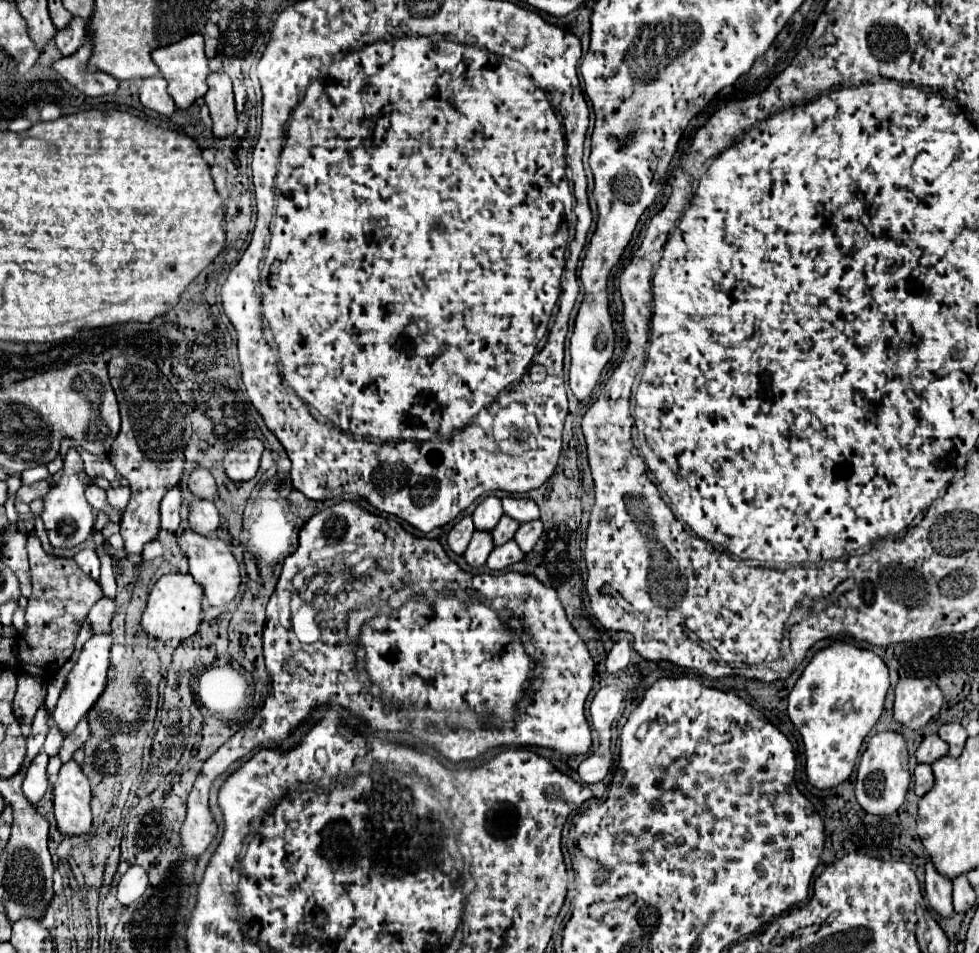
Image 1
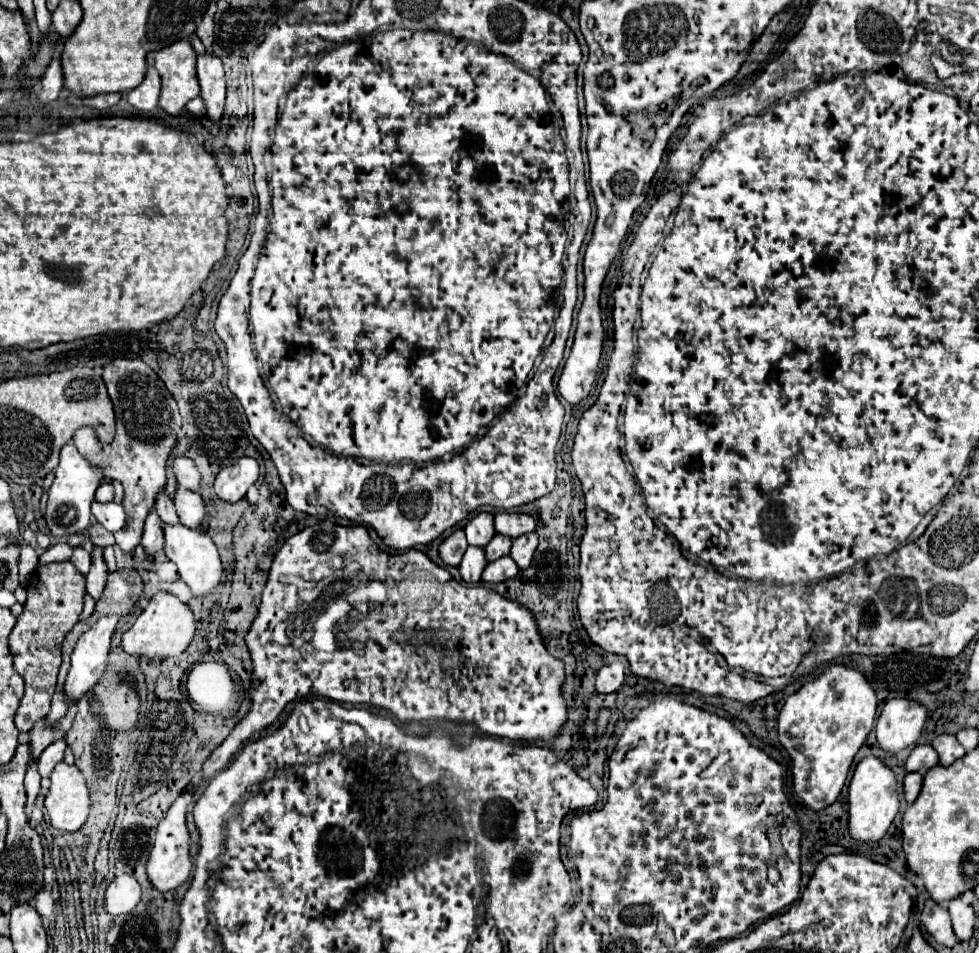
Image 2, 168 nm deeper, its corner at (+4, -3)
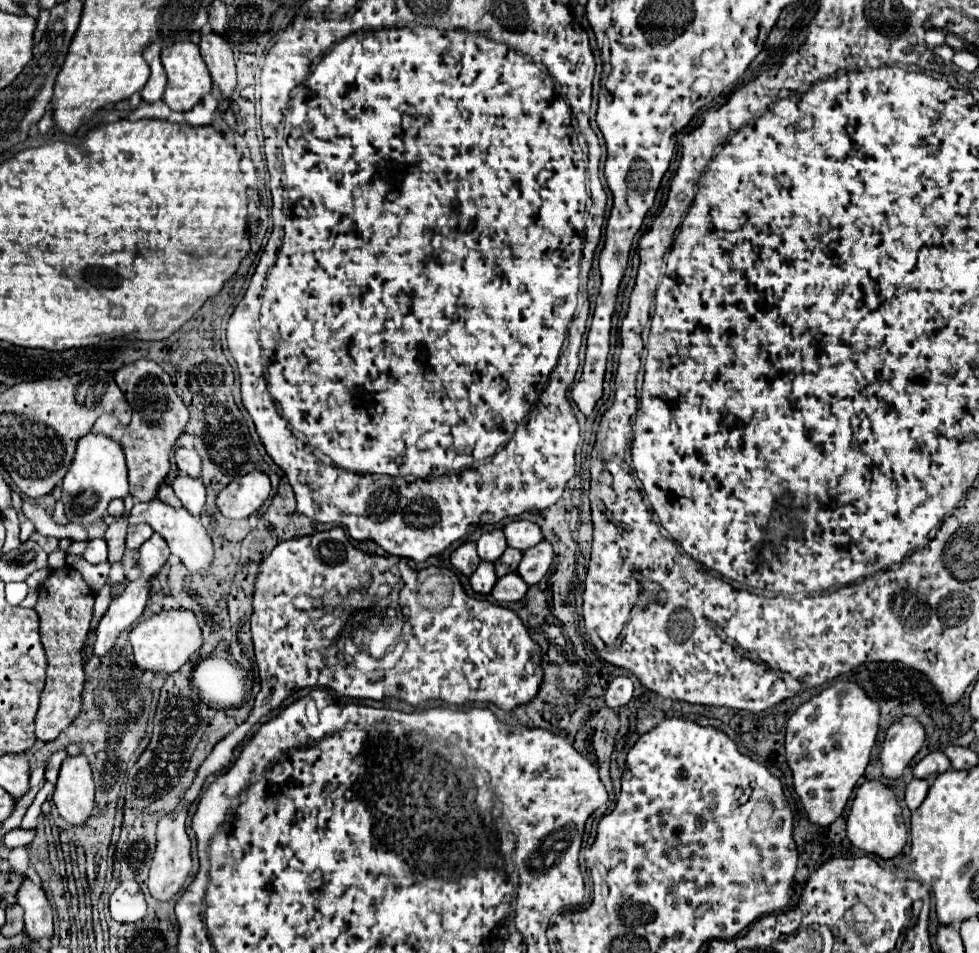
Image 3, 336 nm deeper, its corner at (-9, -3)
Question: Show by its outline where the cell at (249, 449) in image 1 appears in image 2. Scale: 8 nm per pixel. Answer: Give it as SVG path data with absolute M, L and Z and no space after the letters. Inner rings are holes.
M240 458L234 466L224 468L214 480L214 494L222 502L238 502L246 496L246 490L256 484L260 472L254 458Z

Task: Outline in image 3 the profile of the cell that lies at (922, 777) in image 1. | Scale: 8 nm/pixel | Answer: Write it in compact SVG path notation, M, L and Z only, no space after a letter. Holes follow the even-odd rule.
M913 778L909 784L907 784L907 790L905 790L905 802L911 810L919 808L921 802L925 800L927 796L927 790L929 790L929 782L927 780L919 780L919 778Z

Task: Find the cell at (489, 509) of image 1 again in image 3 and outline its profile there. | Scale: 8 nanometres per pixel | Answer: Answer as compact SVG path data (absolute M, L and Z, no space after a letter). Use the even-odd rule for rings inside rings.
M491 530L483 532L481 538L477 540L477 552L481 560L495 562L507 548L507 540L503 536L503 530Z

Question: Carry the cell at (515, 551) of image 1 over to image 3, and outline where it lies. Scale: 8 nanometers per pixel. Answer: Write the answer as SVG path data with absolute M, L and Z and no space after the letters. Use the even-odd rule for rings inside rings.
M509 572L509 576L501 576L497 580L491 590L491 596L497 602L517 602L525 596L527 588L529 586L525 584L525 580L521 580L521 576L517 576L517 572Z

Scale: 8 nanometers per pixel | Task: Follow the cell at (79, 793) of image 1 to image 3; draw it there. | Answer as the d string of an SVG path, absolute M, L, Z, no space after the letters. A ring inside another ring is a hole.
M83 754L67 756L61 764L53 804L61 818L73 826L83 826L89 820L95 806L95 782Z

